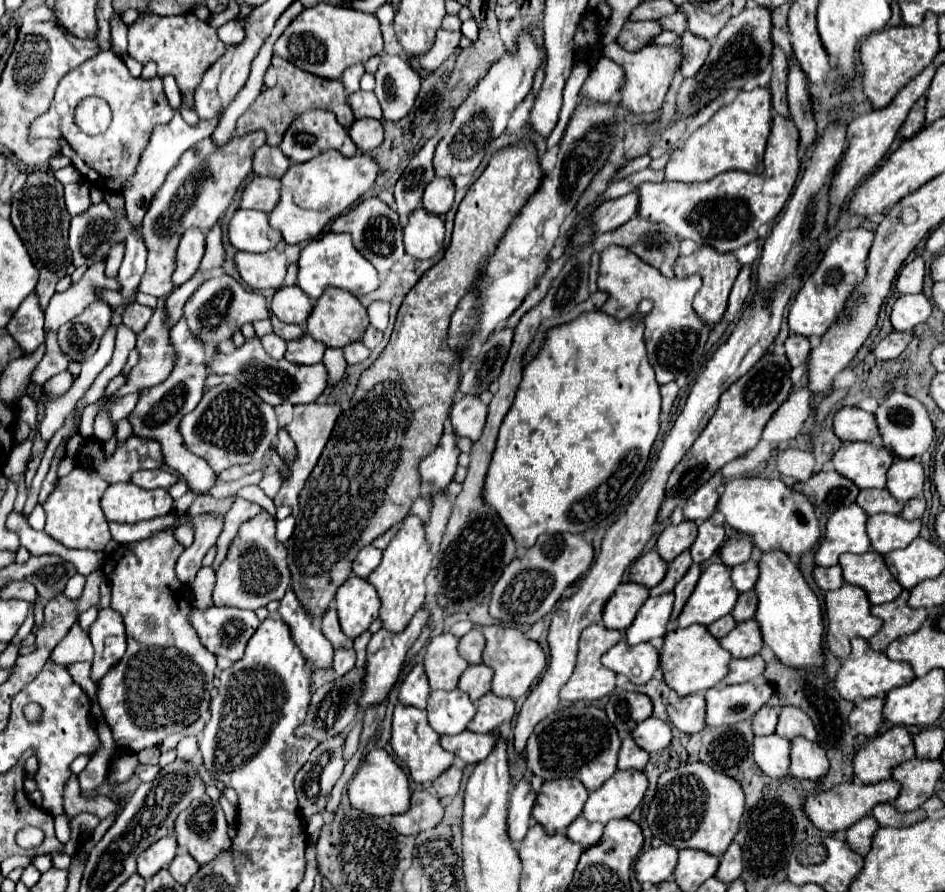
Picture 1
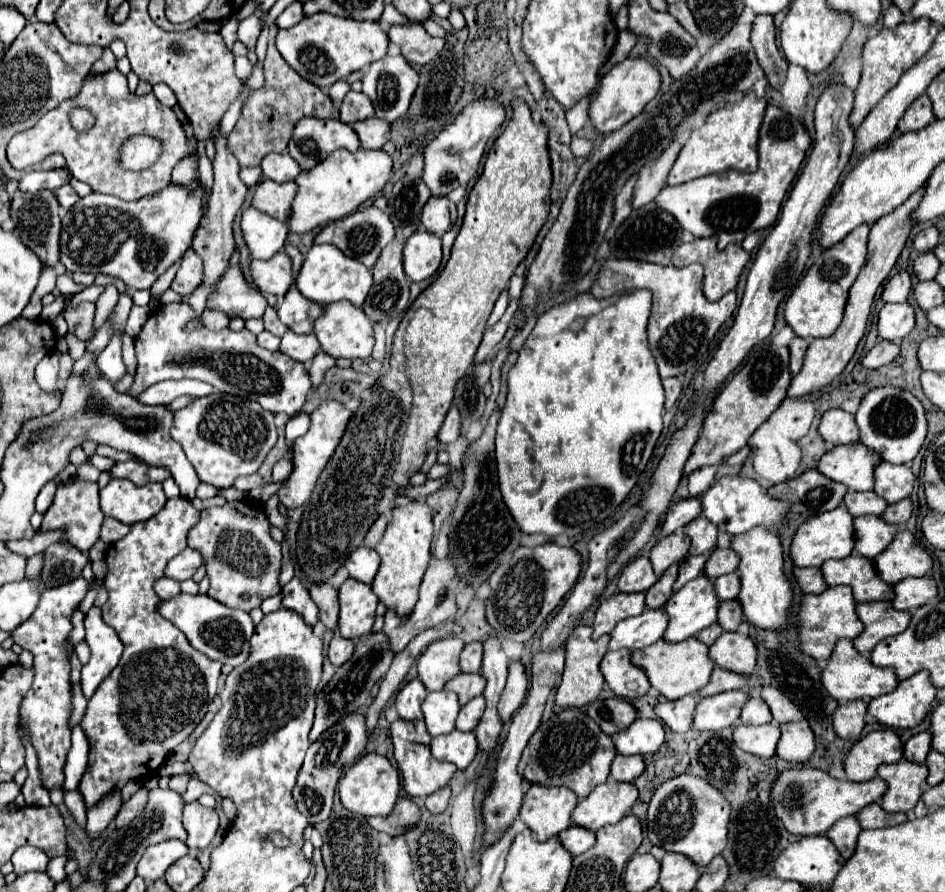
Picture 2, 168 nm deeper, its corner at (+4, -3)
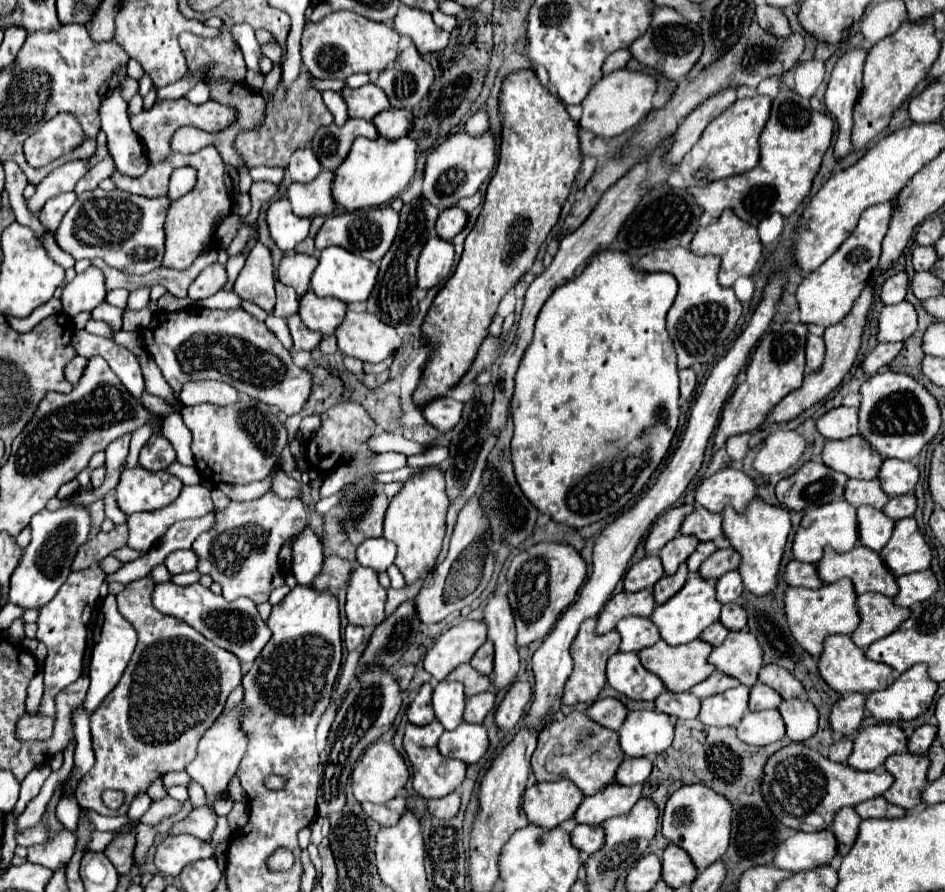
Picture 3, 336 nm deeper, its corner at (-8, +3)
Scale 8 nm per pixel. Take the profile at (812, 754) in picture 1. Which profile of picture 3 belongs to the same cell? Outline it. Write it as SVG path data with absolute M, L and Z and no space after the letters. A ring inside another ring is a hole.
M806 699L782 701L780 715L786 723L786 735L794 743L804 743L818 731L818 709Z

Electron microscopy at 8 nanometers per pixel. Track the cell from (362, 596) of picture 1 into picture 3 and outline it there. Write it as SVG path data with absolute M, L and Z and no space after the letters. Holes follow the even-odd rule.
M358 567L348 583L346 617L352 625L376 627L380 625L386 605L386 589L378 583L378 573L368 567Z

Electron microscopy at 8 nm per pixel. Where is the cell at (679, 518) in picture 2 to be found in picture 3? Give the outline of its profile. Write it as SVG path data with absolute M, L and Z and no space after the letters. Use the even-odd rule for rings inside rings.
M680 505L680 507L670 507L668 511L664 511L660 515L660 519L656 521L656 525L652 527L648 539L646 539L646 553L656 553L662 549L662 545L666 545L668 539L676 537L676 533L680 531L682 521L694 511L694 505Z

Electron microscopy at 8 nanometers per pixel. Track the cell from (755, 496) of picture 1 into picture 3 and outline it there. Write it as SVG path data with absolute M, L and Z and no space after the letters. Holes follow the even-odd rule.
M732 467L706 477L694 495L696 503L712 513L722 513L724 507L732 507L736 513L744 513L756 497L758 491L754 479Z

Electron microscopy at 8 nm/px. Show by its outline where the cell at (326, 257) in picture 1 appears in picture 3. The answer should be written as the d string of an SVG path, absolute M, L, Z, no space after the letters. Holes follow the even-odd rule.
M326 247L320 253L318 267L312 273L310 287L318 297L336 297L344 303L364 303L376 285L376 275L378 275L378 267L368 259L354 255L344 247Z

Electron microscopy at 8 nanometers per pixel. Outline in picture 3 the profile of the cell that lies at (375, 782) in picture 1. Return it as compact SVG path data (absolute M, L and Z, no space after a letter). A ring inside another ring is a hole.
M376 741L362 753L360 761L356 763L356 767L352 771L352 791L360 803L370 801L370 803L386 805L404 789L408 779L410 779L410 773L408 773L406 761L400 757L400 753L394 749L394 745L386 743L386 741Z

